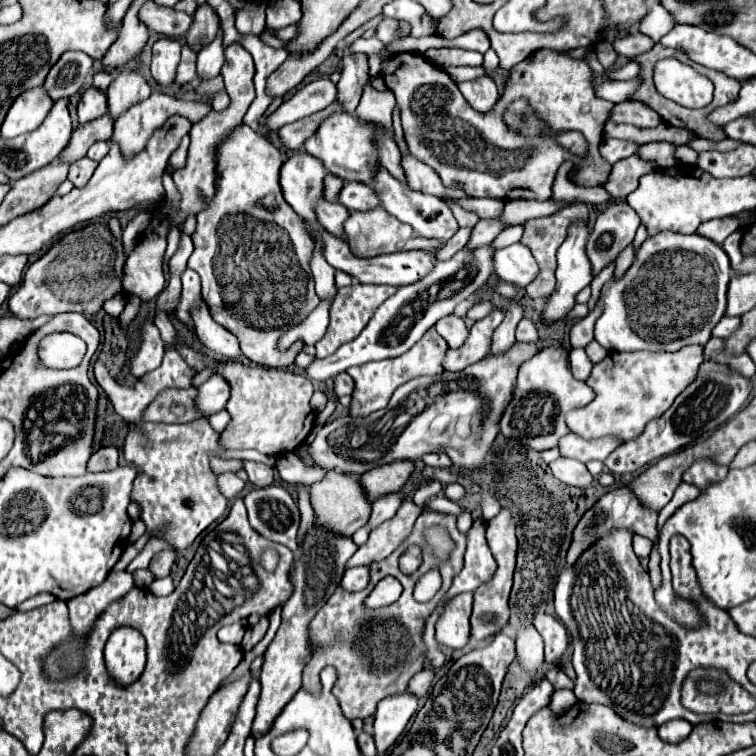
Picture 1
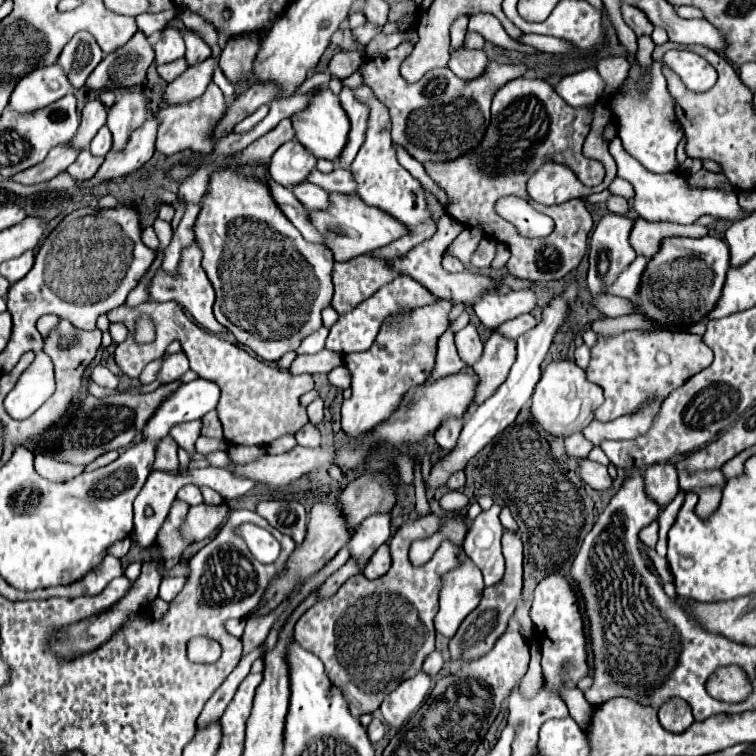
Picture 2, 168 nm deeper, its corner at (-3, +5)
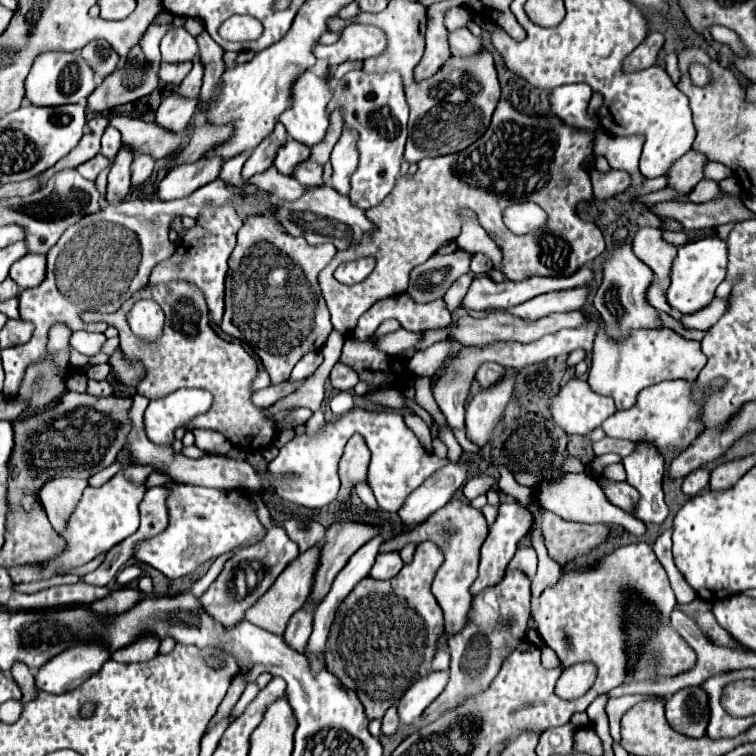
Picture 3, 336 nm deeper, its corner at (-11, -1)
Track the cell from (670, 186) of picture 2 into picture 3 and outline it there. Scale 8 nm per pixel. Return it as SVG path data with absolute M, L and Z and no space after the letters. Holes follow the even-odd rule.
M603 134L595 142L595 154L601 154L609 160L609 166L615 170L625 170L631 176L631 186L641 186L645 176L639 172L639 159L643 147L643 136L611 136Z

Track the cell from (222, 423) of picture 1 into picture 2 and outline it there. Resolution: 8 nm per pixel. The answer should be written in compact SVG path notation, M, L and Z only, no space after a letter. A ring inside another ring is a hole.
M211 410L211 412L201 420L201 436L223 440L221 422L219 422L219 418L217 418L217 412L215 412L215 410Z

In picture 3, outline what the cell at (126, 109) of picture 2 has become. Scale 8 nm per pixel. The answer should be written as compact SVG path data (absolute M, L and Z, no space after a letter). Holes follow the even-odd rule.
M123 146L113 160L111 172L109 172L109 184L107 184L107 202L121 202L131 192L131 174L129 166L135 158L135 152L131 148Z

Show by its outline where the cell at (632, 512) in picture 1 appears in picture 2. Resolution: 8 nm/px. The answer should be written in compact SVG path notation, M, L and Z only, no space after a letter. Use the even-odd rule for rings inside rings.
M665 462L665 464L649 466L645 470L645 490L655 502L659 502L659 506L665 506L667 502L671 502L679 492L675 464Z

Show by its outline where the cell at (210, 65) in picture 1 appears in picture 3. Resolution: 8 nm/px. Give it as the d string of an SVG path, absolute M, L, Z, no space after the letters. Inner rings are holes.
M175 92L161 102L155 122L159 126L171 130L171 132L181 132L191 122L197 108L199 108L199 98L197 96L195 98L185 98L185 96Z

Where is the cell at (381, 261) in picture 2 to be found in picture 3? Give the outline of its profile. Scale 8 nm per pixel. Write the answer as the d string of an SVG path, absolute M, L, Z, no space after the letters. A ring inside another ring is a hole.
M595 92L587 114L597 122L597 128L587 130L565 124L553 112L547 116L525 114L519 112L509 100L501 100L493 114L491 126L475 144L457 154L425 158L417 164L419 170L411 178L401 176L391 196L367 212L371 222L377 226L377 232L363 240L357 248L337 252L331 264L319 274L321 292L331 312L333 328L341 334L351 334L357 320L373 304L389 296L403 294L409 284L407 274L411 274L415 266L429 260L443 242L457 238L461 208L473 210L489 238L501 248L503 272L509 280L525 280L531 276L571 276L581 266L603 254L605 238L601 230L593 222L585 222L577 216L577 204L581 200L593 200L589 172L583 168L583 162L593 156L597 136L605 132L599 124L601 106L603 96ZM523 200L533 200L545 208L549 222L539 232L517 236L507 230L501 220L501 212L509 204ZM363 256L377 260L373 272L363 282L345 286L333 278L339 264Z

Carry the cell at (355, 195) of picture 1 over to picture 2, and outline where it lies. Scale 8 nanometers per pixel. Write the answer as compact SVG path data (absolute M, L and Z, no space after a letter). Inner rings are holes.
M335 166L335 170L329 174L323 174L319 170L311 170L311 174L307 176L307 182L317 184L317 186L325 188L327 192L343 192L343 194L355 192L355 184L351 182L351 172L341 166Z

